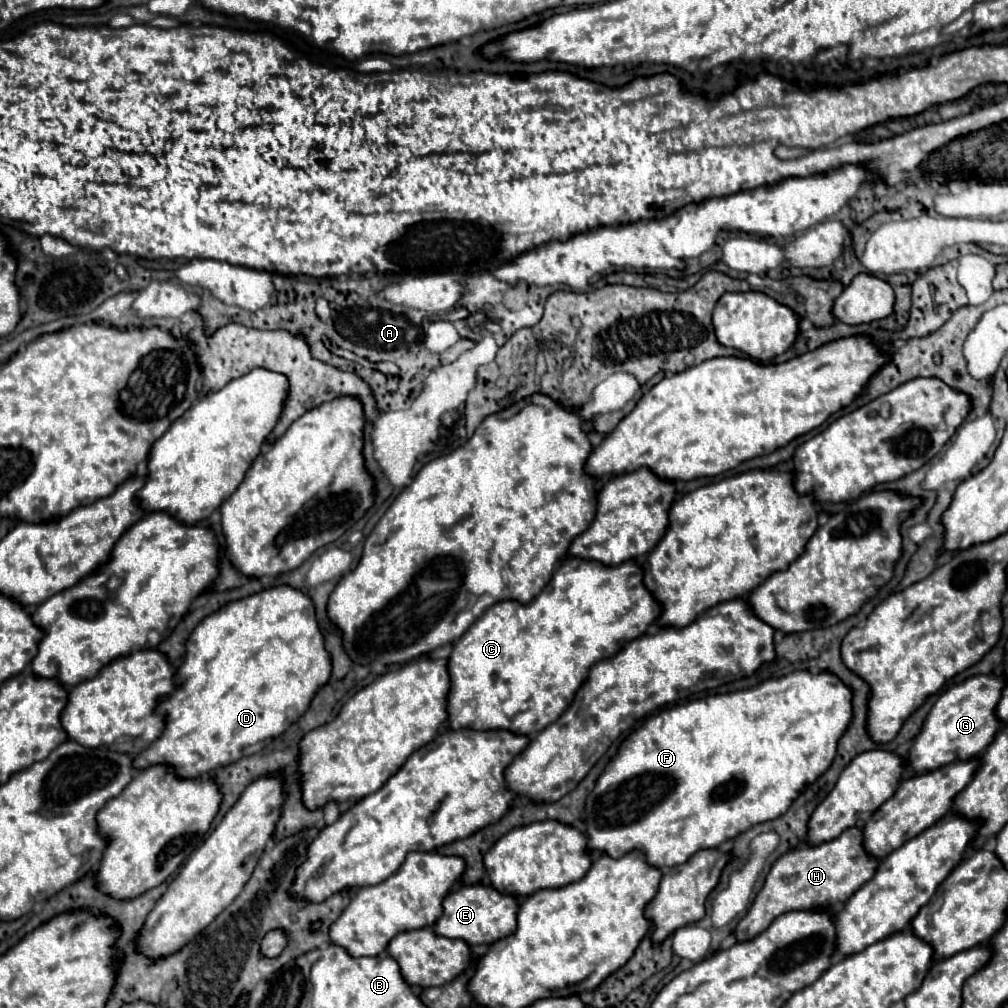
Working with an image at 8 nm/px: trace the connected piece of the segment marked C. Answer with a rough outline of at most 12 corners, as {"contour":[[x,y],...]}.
{"contour":[[567,558],[449,658],[451,728],[537,736],[661,616],[635,560]]}

